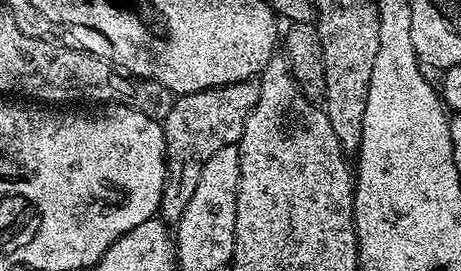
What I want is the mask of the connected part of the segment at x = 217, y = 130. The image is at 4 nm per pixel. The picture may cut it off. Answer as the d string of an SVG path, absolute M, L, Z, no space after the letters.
M250 79L198 90L173 99L170 114L166 114L162 122L166 178L158 216L165 224L179 224L186 210L186 202L190 202L202 178L202 166L210 162L212 155L218 154L222 146L239 145L242 130L246 126L246 118L254 110L259 93L259 83L255 79Z

